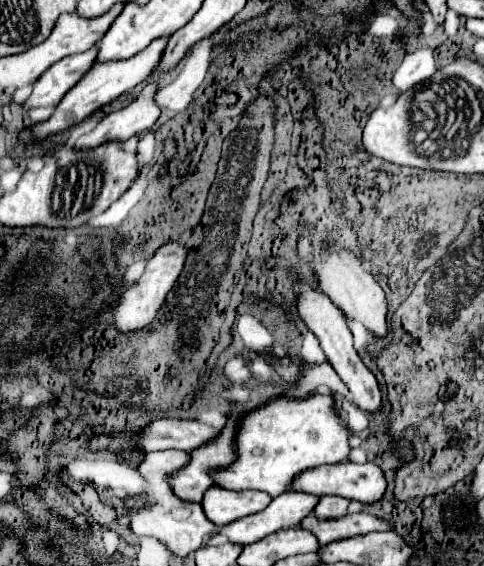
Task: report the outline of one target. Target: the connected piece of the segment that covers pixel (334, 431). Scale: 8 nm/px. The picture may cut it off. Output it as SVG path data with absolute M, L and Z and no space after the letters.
M312 392L300 400L276 396L238 418L234 436L236 460L226 468L212 468L208 474L222 488L264 490L274 498L286 492L292 478L302 470L344 462L350 452L348 436L350 432L334 416L332 396L320 392Z

